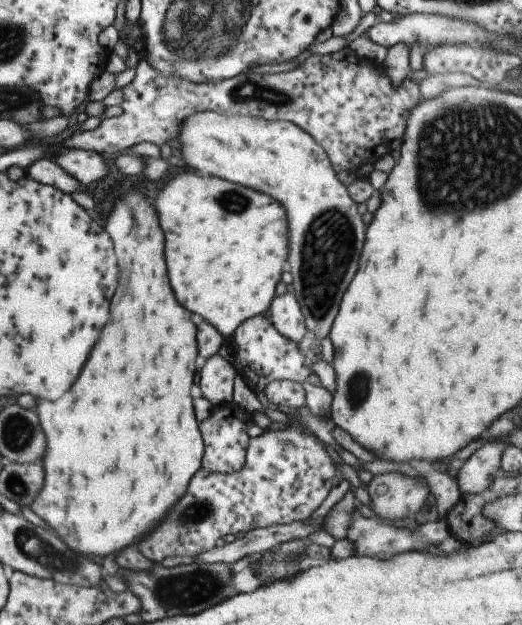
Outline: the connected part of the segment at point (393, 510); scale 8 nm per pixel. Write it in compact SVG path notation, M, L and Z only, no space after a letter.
M394 471L373 475L368 484L370 509L386 519L412 518L429 494L429 487L422 477L406 477Z

